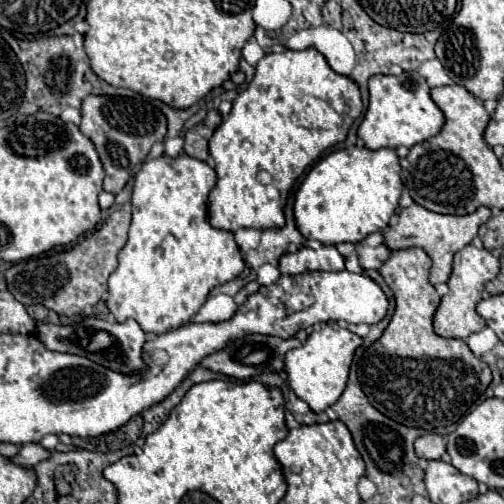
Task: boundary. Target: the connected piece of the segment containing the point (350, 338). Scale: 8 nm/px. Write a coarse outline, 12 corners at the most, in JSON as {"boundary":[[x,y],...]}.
{"boundary":[[335,321],[285,355],[289,387],[315,413],[345,391],[363,343]]}

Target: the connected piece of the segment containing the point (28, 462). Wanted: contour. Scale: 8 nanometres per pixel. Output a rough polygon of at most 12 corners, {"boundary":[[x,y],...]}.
{"boundary":[[39,443],[23,445],[13,459],[17,465],[33,467],[45,457],[49,449]]}

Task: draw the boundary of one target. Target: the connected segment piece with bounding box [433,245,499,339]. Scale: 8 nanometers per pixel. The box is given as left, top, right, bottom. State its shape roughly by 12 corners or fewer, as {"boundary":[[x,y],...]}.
{"boundary":[[467,245],[457,251],[435,333],[467,339],[487,323],[475,311],[499,259]]}

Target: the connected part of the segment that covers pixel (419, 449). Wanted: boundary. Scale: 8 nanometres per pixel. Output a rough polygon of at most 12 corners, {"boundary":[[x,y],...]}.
{"boundary":[[423,435],[415,441],[421,459],[449,459],[439,435]]}

